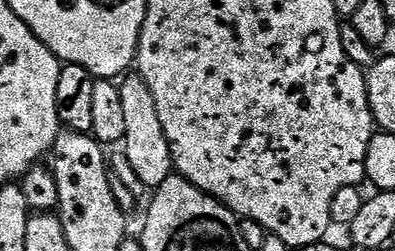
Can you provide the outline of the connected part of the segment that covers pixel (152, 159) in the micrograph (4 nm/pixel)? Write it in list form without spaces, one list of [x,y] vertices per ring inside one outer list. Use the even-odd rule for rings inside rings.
[[[127,76],[118,85],[120,107],[124,110],[124,135],[126,136],[124,156],[128,159],[128,163],[132,163],[132,171],[136,171],[140,183],[144,183],[147,190],[153,191],[175,172],[174,160],[170,150],[170,140],[168,135],[164,135],[164,127],[156,111],[156,99],[152,99],[152,91],[148,91],[148,83],[142,76],[133,76]]]

